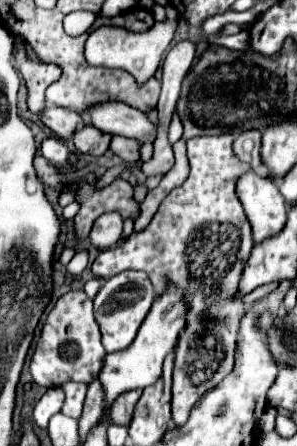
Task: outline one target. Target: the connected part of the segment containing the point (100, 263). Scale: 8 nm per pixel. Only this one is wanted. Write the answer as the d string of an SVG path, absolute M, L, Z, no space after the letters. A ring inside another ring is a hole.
M233 134L189 138L187 156L191 164L191 174L187 182L181 188L175 188L161 202L157 214L153 216L153 220L145 230L133 232L113 248L101 250L95 262L91 264L93 274L99 278L111 278L123 270L143 270L147 272L149 280L155 286L155 296L163 294L163 290L169 284L183 290L183 296L187 298L185 300L187 322L175 346L175 368L173 368L173 422L179 426L187 422L191 406L233 370L239 322L249 308L243 304L241 298L237 298L237 292L243 268L251 256L253 234L251 224L243 212L243 206L235 194L235 176L239 176L243 170L249 170L249 166L245 166L245 162L241 162L233 154L233 140L235 140Z

